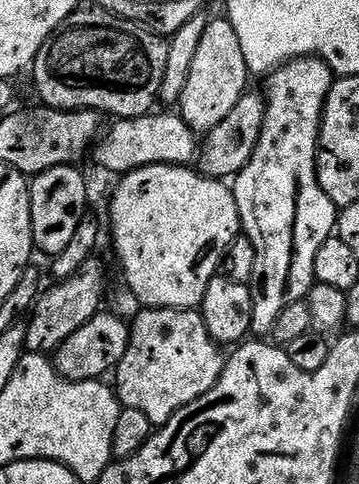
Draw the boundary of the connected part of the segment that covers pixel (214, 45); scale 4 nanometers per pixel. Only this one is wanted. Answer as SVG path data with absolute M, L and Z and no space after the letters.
M210 18L205 24L203 41L199 41L199 49L195 52L195 59L191 61L187 85L179 100L181 120L194 133L214 131L225 120L227 113L231 113L231 109L239 105L242 95L246 94L245 82L248 79L251 79L251 72L243 61L243 49L239 49L235 29L228 18Z

